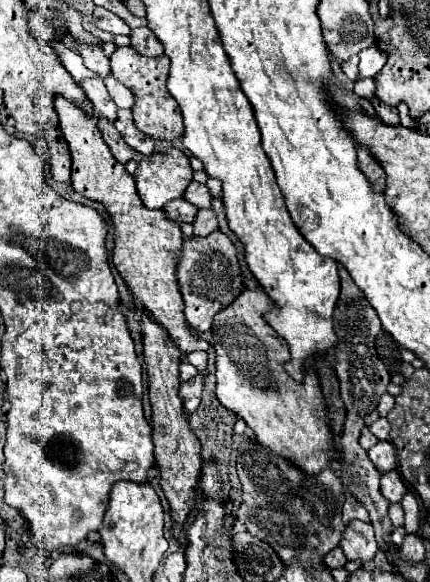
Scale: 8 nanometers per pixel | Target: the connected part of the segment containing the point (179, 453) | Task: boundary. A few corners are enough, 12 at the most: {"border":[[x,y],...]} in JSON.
{"border":[[144,316],[154,458],[174,526],[202,468],[178,396],[180,352]]}

